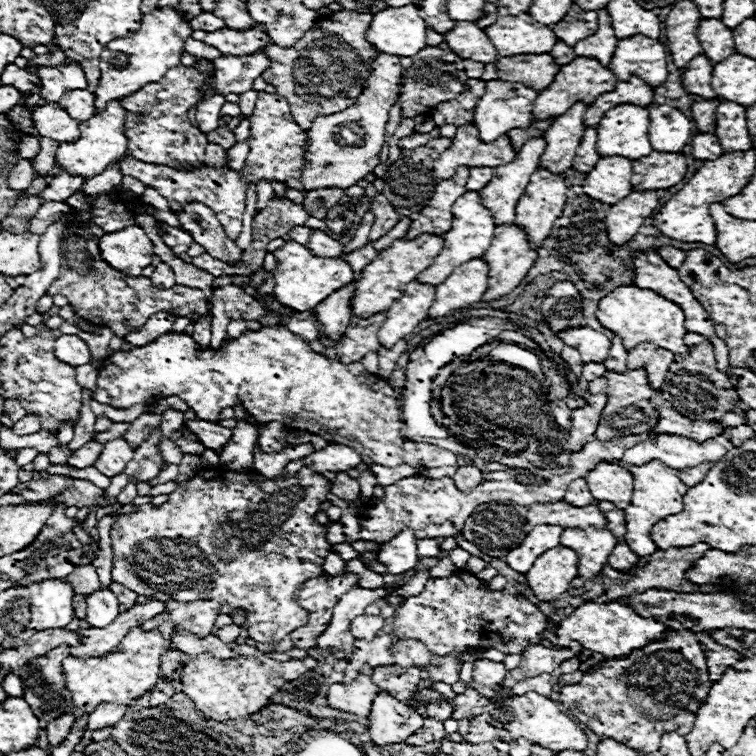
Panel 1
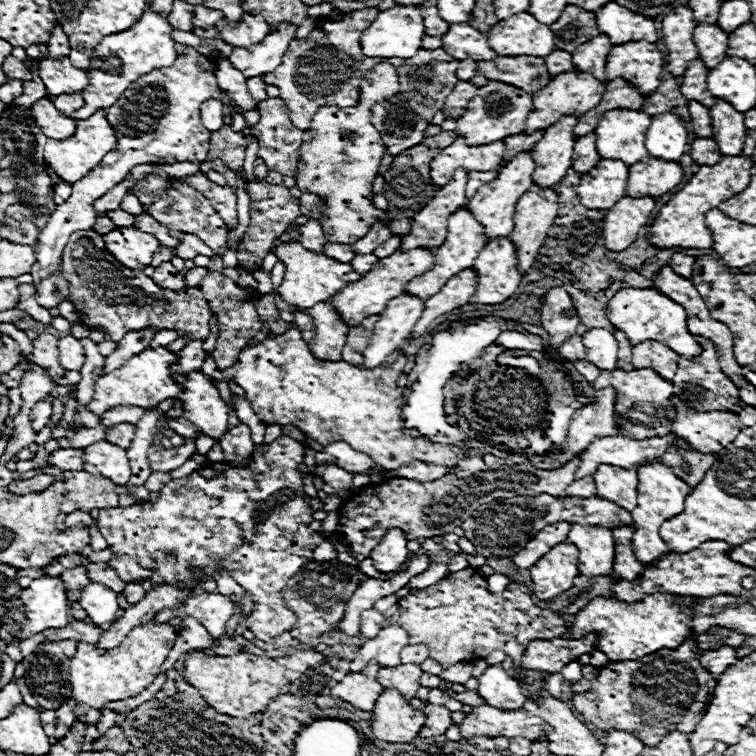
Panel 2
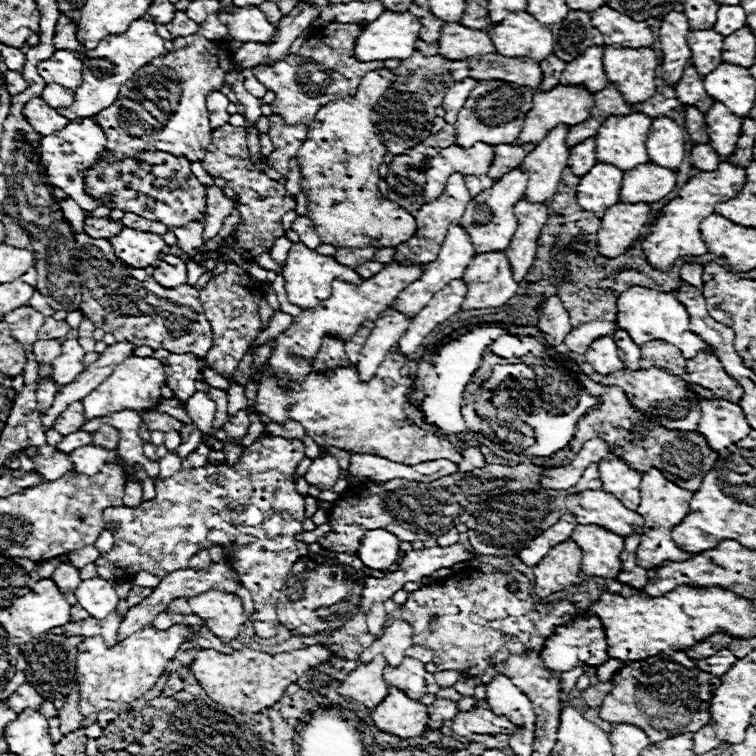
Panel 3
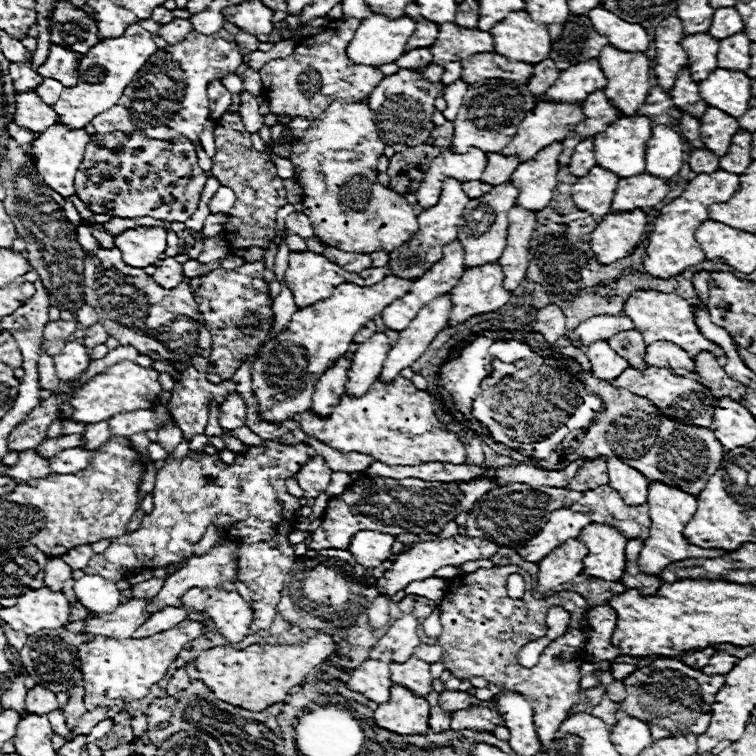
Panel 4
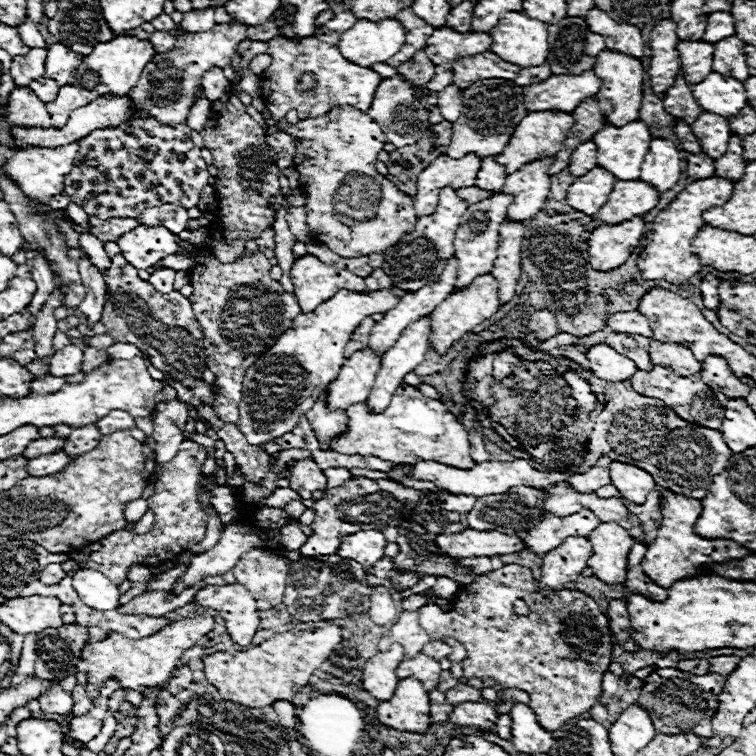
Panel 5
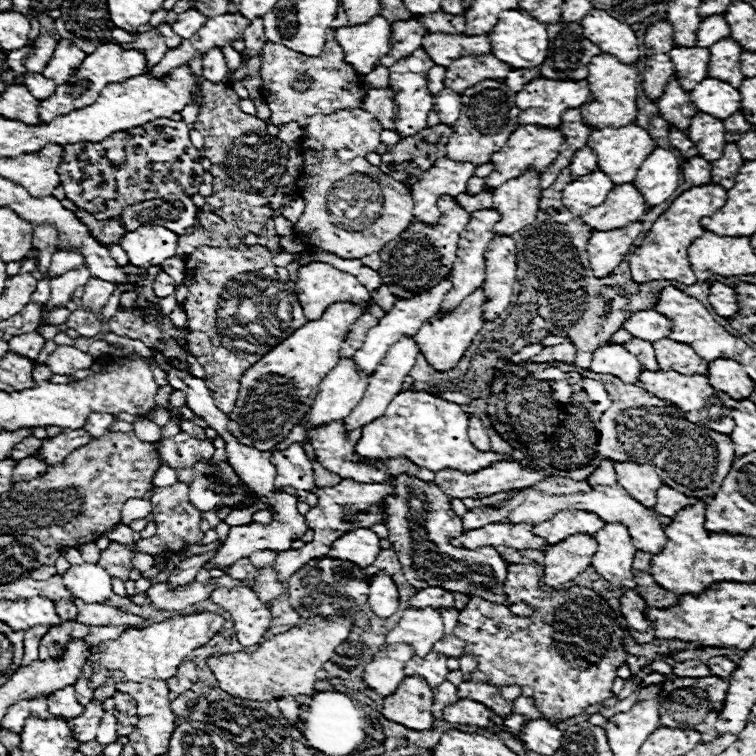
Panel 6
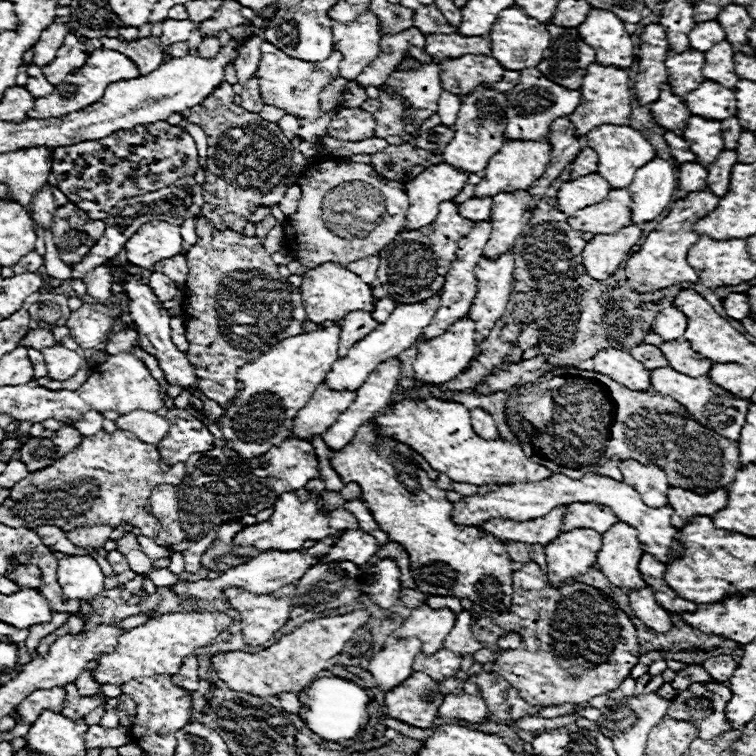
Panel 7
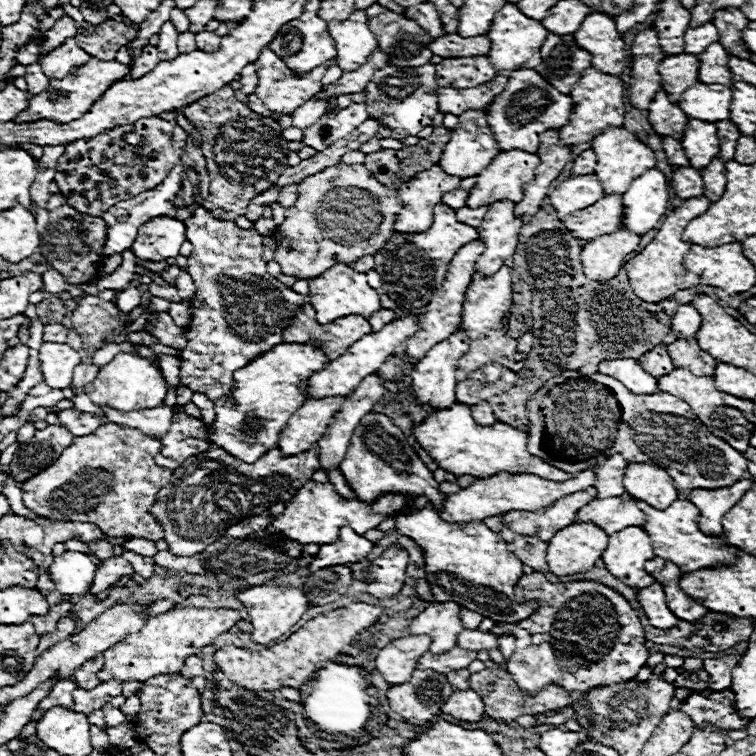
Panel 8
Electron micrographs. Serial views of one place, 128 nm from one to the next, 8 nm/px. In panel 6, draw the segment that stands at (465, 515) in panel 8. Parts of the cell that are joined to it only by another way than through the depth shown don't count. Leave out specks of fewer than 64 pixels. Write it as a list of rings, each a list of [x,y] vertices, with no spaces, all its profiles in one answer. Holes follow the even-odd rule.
[[[550,476],[550,478],[546,478],[534,486],[528,486],[526,490],[518,490],[512,498],[468,510],[462,516],[462,526],[466,530],[474,530],[474,528],[480,528],[484,524],[502,522],[502,520],[510,520],[512,524],[540,524],[544,520],[550,520],[558,510],[566,510],[566,508],[594,512],[604,522],[622,522],[624,526],[628,526],[628,530],[634,538],[634,546],[638,546],[638,550],[646,550],[650,554],[662,552],[662,548],[668,540],[664,534],[664,526],[660,522],[660,516],[654,514],[650,508],[642,506],[638,500],[634,500],[622,486],[618,486],[618,484],[614,484],[614,486],[590,486],[586,480],[576,482],[576,480],[562,478],[562,476]]]

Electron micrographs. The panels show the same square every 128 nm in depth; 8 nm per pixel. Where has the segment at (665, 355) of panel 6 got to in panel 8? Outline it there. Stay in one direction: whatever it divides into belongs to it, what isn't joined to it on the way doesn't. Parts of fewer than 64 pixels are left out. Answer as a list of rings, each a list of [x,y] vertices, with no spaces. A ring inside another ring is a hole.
[[[684,338],[684,340],[676,340],[674,344],[668,344],[668,354],[672,356],[676,368],[686,368],[692,374],[712,376],[718,364],[710,354],[706,354],[698,346],[698,340],[694,338]]]

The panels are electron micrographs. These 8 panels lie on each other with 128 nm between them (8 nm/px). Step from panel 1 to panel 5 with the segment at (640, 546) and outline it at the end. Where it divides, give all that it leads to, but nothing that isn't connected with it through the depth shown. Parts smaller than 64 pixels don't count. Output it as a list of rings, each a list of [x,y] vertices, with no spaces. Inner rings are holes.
[[[664,492],[664,508],[662,508],[662,526],[658,530],[656,540],[648,546],[646,556],[642,560],[642,570],[648,578],[652,578],[652,582],[658,582],[658,586],[664,586],[666,590],[682,580],[682,578],[694,578],[700,576],[698,570],[708,566],[708,564],[722,564],[722,562],[730,562],[730,560],[738,560],[742,556],[754,554],[752,550],[746,550],[744,546],[738,546],[738,542],[730,542],[724,538],[718,540],[706,540],[706,538],[698,538],[698,534],[694,534],[694,522],[698,520],[702,510],[702,502],[694,500],[694,498],[686,498],[682,494],[674,494],[674,492]]]

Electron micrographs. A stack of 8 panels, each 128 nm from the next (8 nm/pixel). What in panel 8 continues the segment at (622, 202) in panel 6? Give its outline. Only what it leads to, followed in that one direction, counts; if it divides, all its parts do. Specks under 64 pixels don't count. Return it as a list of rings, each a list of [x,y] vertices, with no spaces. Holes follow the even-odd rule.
[[[606,194],[594,206],[562,218],[562,224],[578,240],[594,240],[622,228],[622,196]]]

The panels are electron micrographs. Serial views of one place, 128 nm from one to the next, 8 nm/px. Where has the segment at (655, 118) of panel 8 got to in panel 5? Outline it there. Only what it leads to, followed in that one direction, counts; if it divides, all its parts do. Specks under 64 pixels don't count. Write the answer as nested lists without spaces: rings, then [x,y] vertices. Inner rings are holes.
[[[678,74],[678,78],[674,80],[674,86],[670,86],[670,90],[664,94],[662,104],[678,120],[690,120],[692,122],[694,118],[698,118],[702,114],[702,108],[696,104],[692,90],[690,90],[690,84],[684,80],[682,74]]]

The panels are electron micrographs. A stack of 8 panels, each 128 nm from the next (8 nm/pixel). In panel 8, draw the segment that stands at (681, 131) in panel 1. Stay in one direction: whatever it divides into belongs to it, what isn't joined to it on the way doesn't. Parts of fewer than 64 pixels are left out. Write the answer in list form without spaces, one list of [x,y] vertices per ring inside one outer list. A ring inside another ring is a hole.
[[[656,168],[644,172],[630,184],[622,196],[624,216],[622,226],[638,236],[656,228],[658,220],[666,214],[670,188],[664,174]]]

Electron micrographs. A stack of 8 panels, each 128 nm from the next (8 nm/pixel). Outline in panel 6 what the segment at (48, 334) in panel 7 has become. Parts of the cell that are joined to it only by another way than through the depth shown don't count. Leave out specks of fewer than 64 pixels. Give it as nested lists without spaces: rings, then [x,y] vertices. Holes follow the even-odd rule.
[[[30,332],[30,334],[20,334],[20,336],[14,336],[10,340],[10,352],[16,352],[20,356],[26,356],[30,360],[36,360],[38,354],[42,352],[44,348],[44,338],[38,334],[38,332]]]

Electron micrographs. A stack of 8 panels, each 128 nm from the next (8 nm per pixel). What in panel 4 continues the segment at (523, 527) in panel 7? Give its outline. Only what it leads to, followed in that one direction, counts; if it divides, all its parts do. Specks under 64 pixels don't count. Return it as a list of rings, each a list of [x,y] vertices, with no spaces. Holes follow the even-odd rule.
[[[454,536],[454,538],[446,538],[446,540],[430,540],[430,542],[418,542],[412,546],[412,550],[402,552],[394,562],[392,568],[384,572],[382,578],[378,578],[376,586],[382,588],[384,594],[394,596],[398,590],[404,590],[410,582],[416,580],[426,580],[430,578],[438,568],[442,566],[460,566],[462,562],[468,560],[480,560],[480,558],[492,558],[496,554],[500,546],[490,542],[490,540],[482,540],[482,538],[470,538],[470,536]]]

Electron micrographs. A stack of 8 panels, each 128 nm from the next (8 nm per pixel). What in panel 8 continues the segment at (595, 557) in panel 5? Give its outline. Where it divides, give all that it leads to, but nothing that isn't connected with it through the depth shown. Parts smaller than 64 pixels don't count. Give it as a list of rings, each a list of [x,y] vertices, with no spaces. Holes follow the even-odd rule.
[[[628,526],[608,538],[602,554],[606,570],[632,588],[646,588],[656,580],[644,570],[646,560],[656,558],[648,534],[642,528]]]

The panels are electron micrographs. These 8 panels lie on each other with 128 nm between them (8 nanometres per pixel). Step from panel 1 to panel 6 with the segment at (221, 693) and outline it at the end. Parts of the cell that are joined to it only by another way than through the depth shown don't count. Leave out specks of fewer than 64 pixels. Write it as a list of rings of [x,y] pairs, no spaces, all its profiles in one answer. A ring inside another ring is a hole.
[[[322,620],[318,624],[304,624],[296,626],[284,634],[266,640],[256,652],[234,652],[222,654],[218,658],[208,658],[208,666],[214,672],[218,686],[228,692],[230,696],[246,698],[246,700],[260,700],[268,702],[272,698],[282,696],[310,696],[314,692],[316,672],[334,656],[334,650],[348,638],[350,628],[354,626],[352,620]]]

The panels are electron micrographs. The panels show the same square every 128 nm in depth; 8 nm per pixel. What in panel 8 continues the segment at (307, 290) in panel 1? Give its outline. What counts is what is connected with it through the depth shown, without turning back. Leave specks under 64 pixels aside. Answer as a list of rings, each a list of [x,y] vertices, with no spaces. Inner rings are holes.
[[[334,264],[332,268],[328,268],[318,278],[308,280],[308,284],[310,284],[310,294],[308,294],[310,304],[316,310],[318,324],[330,324],[330,322],[344,318],[344,316],[350,316],[350,314],[370,318],[370,314],[374,314],[382,308],[380,306],[380,294],[372,286],[368,286],[366,274],[356,272],[356,270],[348,268],[346,264]]]

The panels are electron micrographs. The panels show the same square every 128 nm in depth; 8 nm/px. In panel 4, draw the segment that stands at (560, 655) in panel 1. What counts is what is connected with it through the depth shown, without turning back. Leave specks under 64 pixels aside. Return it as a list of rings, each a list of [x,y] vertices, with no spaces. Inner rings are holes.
[[[608,604],[594,606],[586,614],[586,632],[588,632],[588,660],[612,660],[620,654],[618,646],[612,644],[612,634],[616,626],[616,614]]]

